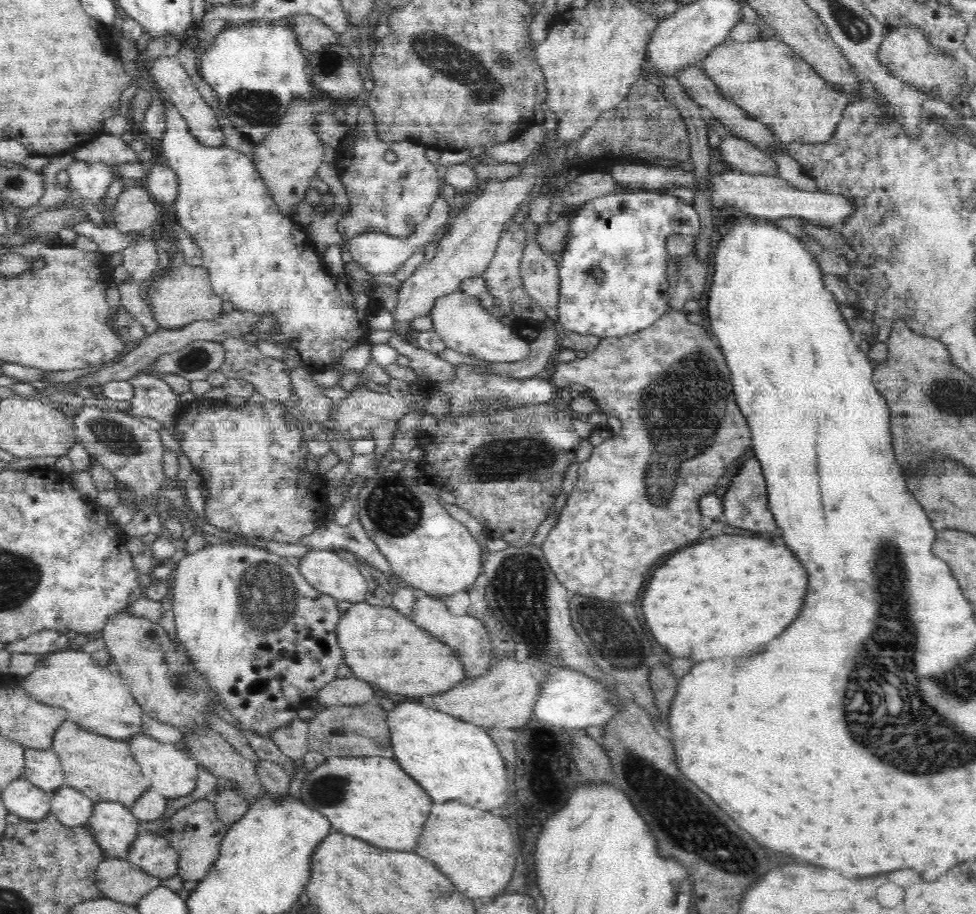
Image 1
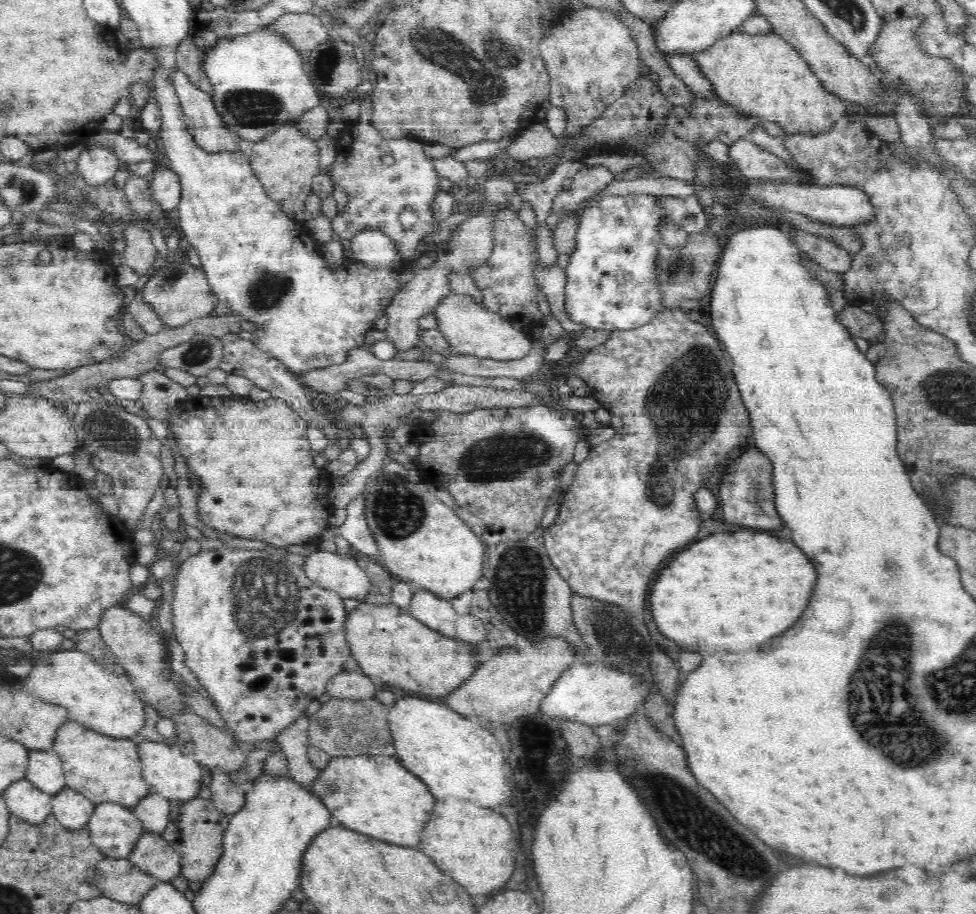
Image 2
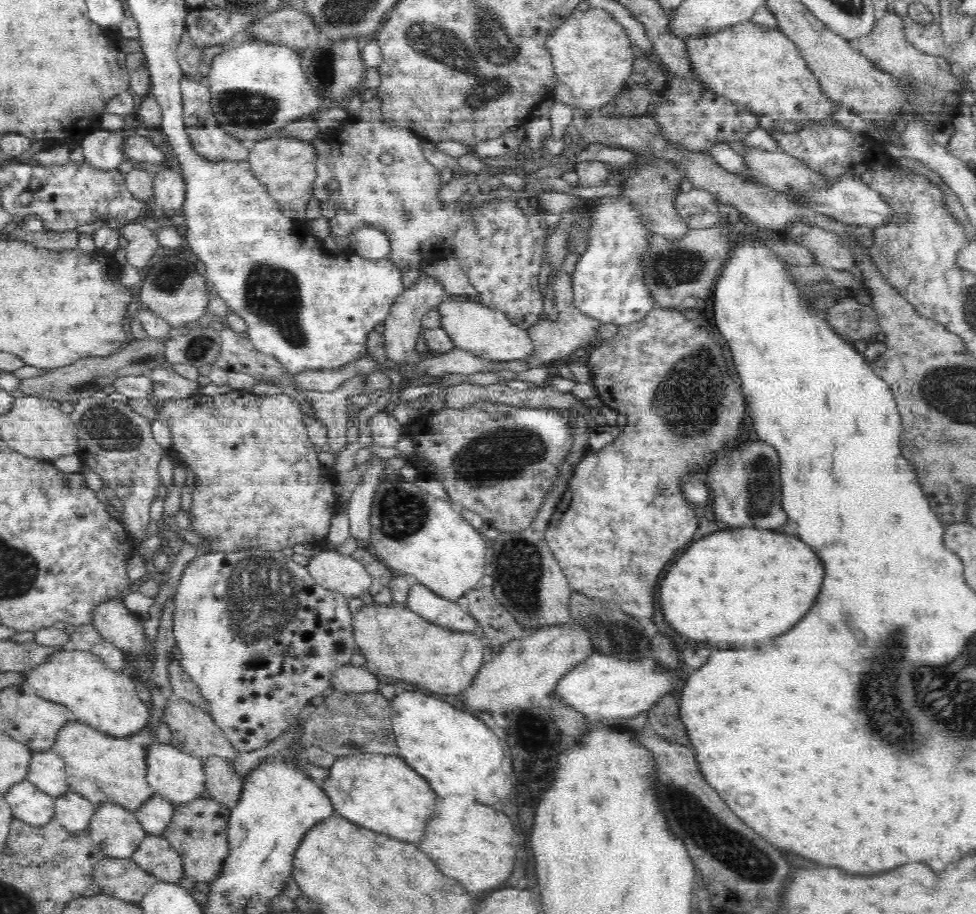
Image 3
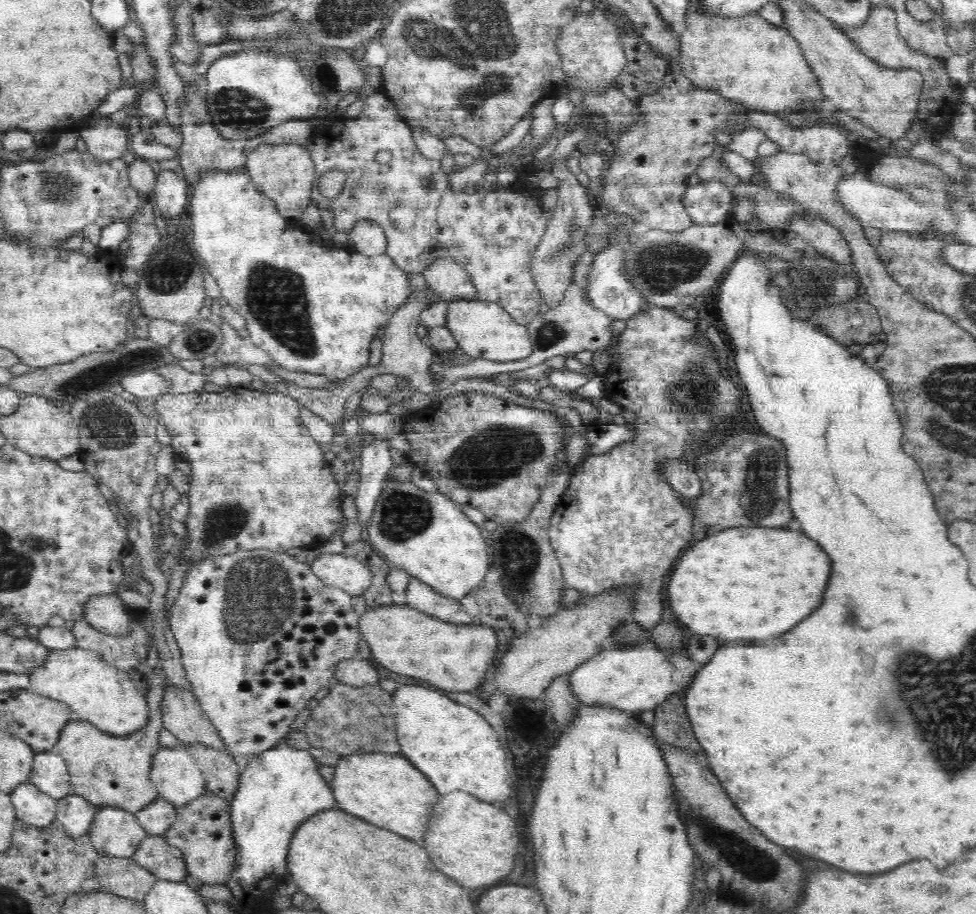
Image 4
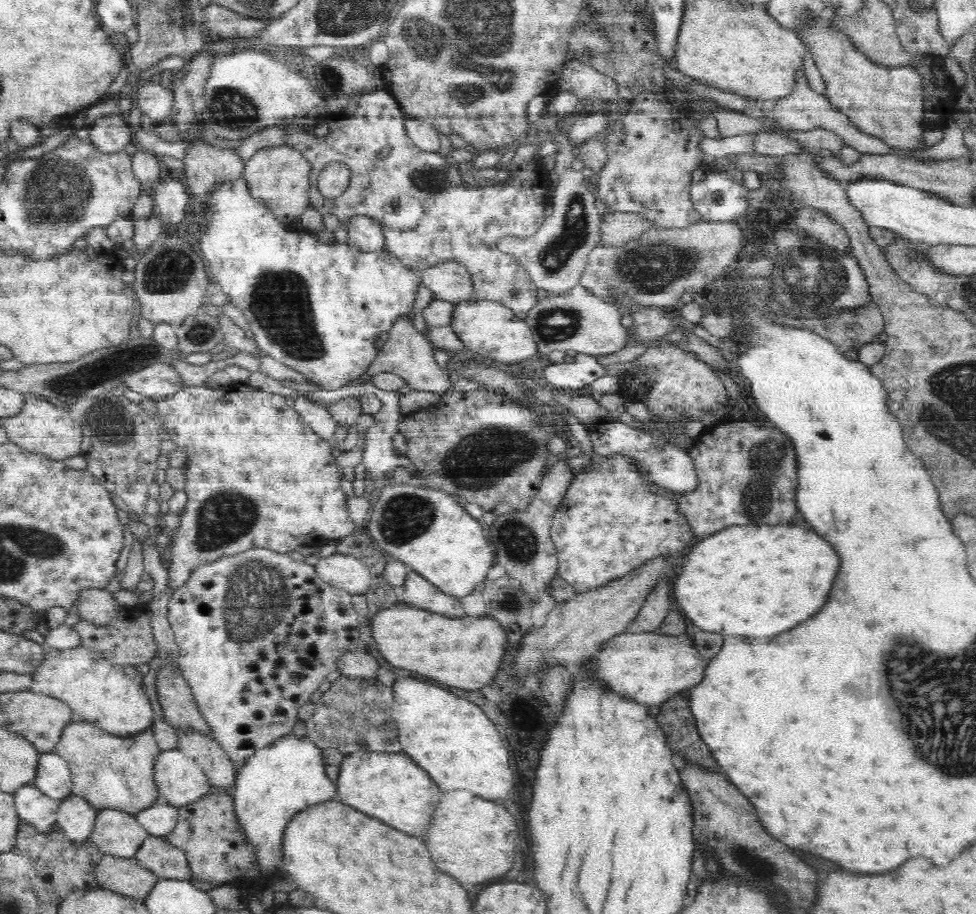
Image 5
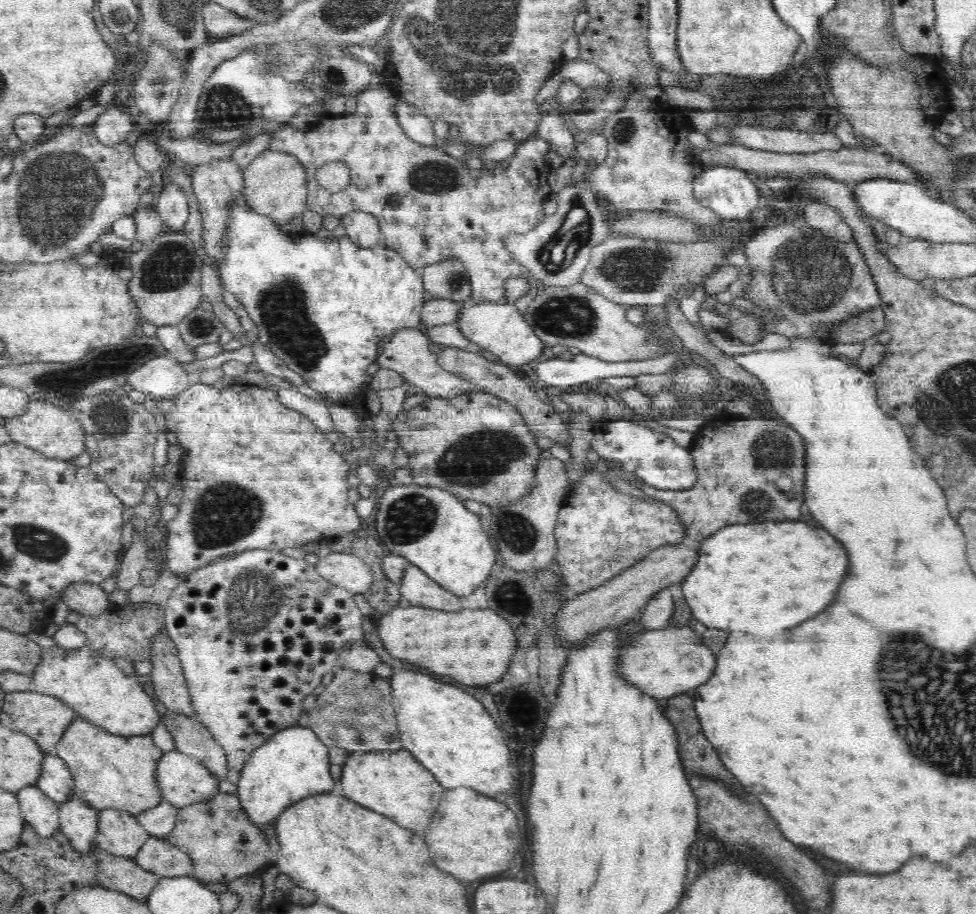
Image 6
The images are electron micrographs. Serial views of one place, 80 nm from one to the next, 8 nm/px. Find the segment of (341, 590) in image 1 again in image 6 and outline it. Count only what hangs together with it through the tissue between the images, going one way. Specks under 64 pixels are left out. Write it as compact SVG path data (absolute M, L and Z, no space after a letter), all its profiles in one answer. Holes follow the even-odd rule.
M348 550L331 551L326 557L319 559L315 569L322 578L354 595L365 593L374 582L370 567Z

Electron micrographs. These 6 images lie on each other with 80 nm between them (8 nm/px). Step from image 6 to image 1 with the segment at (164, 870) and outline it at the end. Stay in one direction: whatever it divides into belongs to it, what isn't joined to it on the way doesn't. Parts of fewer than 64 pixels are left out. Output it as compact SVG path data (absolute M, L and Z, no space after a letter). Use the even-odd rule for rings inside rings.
M141 831L128 848L126 859L149 875L166 879L177 874L179 854L162 835Z

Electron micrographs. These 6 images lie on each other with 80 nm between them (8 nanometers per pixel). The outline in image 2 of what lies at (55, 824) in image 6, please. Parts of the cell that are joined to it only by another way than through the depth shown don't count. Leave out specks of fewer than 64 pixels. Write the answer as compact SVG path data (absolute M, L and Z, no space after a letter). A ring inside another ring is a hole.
M26 778L12 783L1 792L1 795L11 814L26 822L38 824L53 814L53 795L41 791Z

